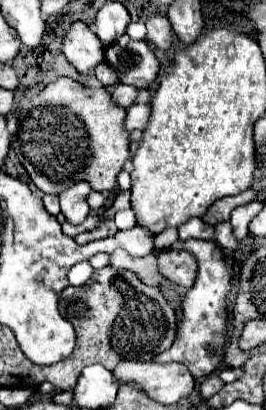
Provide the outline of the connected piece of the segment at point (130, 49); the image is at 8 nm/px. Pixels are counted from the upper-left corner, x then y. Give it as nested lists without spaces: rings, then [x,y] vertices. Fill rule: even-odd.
[[[126,34],[106,48],[106,62],[118,72],[122,84],[150,88],[160,72],[160,60],[146,42],[134,42]]]

